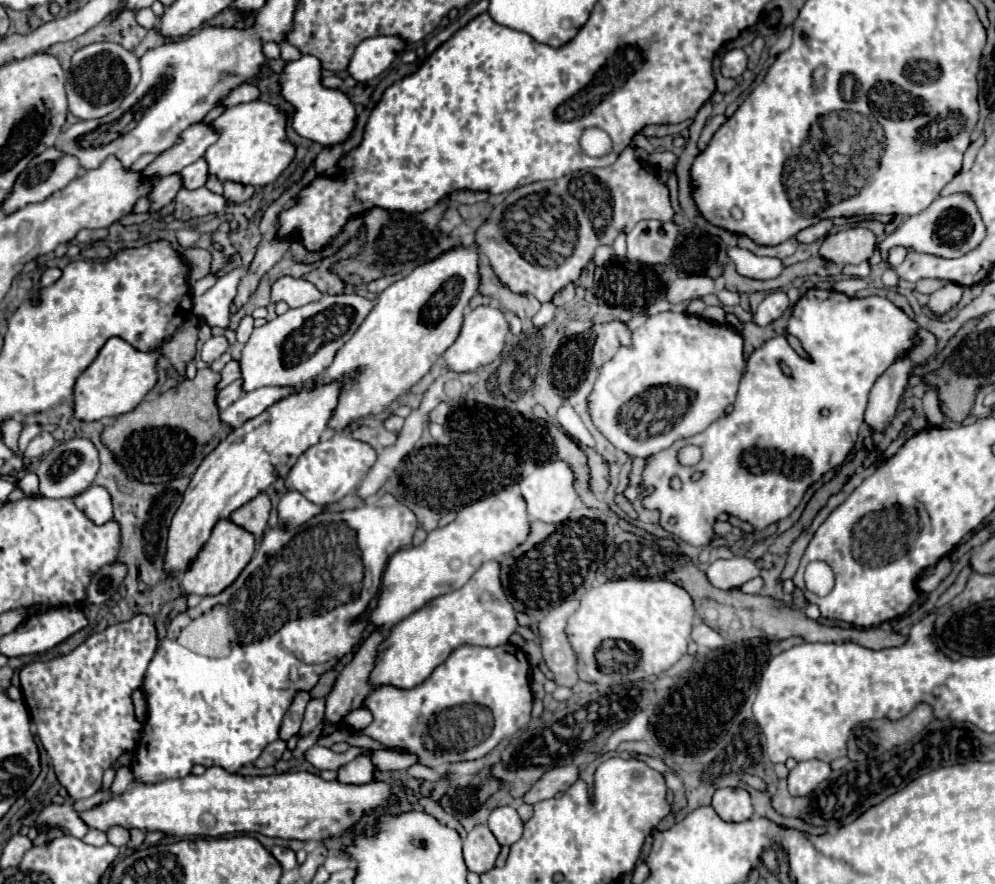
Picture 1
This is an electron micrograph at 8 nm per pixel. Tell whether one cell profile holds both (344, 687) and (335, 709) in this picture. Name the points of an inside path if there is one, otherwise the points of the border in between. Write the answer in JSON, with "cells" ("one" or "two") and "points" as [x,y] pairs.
{"cells":"one","points":[[338,698]]}

